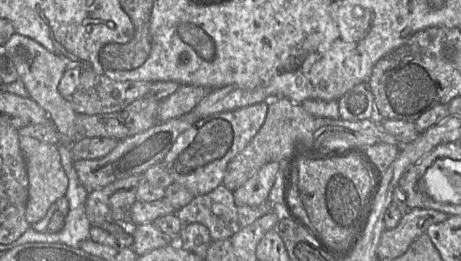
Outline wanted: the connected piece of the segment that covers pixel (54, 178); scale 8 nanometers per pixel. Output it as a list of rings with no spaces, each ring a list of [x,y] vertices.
[[[20,136],[19,144],[29,179],[29,194],[25,218],[30,226],[32,226],[44,218],[51,204],[65,196],[69,180],[61,163],[60,148],[58,145],[41,142],[29,136]]]

